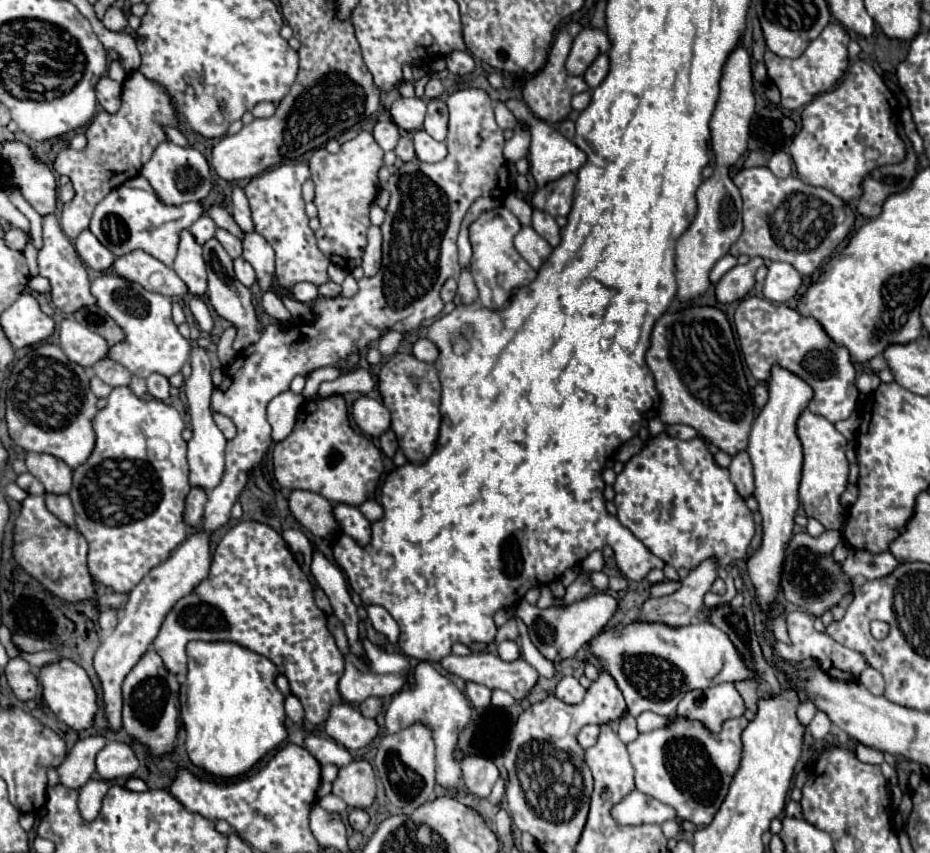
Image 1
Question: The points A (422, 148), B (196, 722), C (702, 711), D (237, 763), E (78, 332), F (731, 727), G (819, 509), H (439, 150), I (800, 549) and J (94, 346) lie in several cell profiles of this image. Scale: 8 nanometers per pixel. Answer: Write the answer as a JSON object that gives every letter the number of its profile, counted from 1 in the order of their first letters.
{"A":1,"B":2,"C":3,"D":2,"E":4,"F":5,"G":6,"H":1,"I":7,"J":4}

